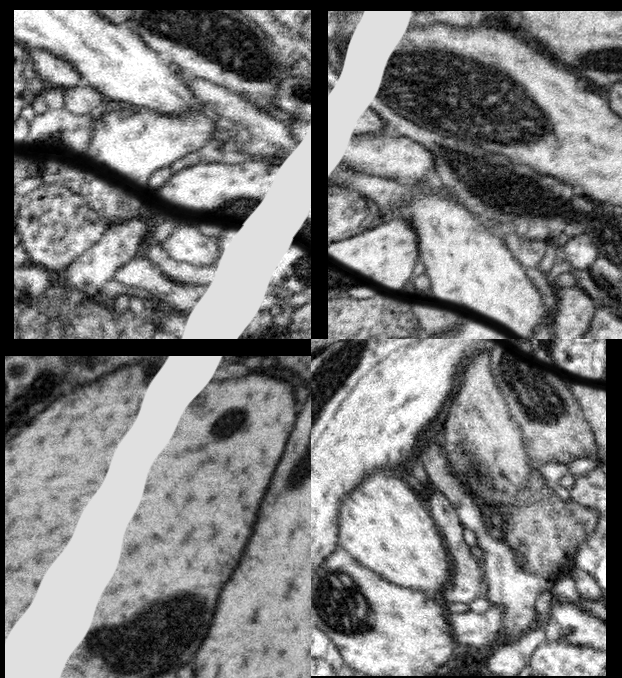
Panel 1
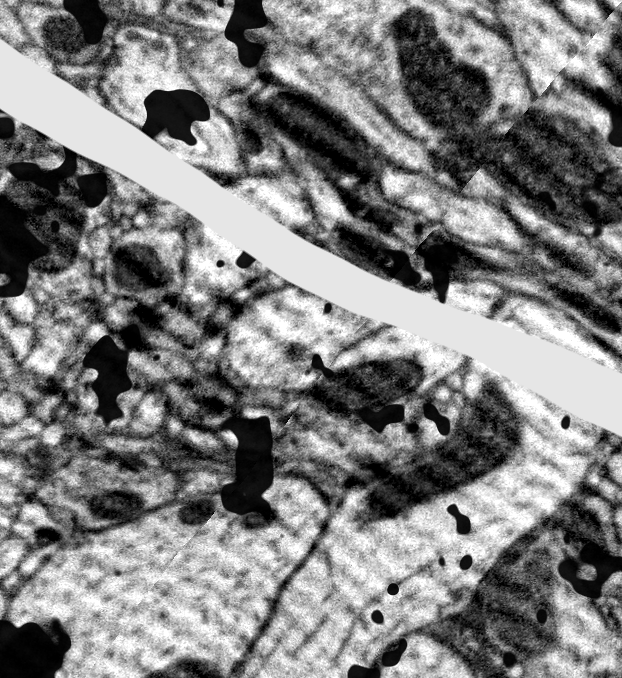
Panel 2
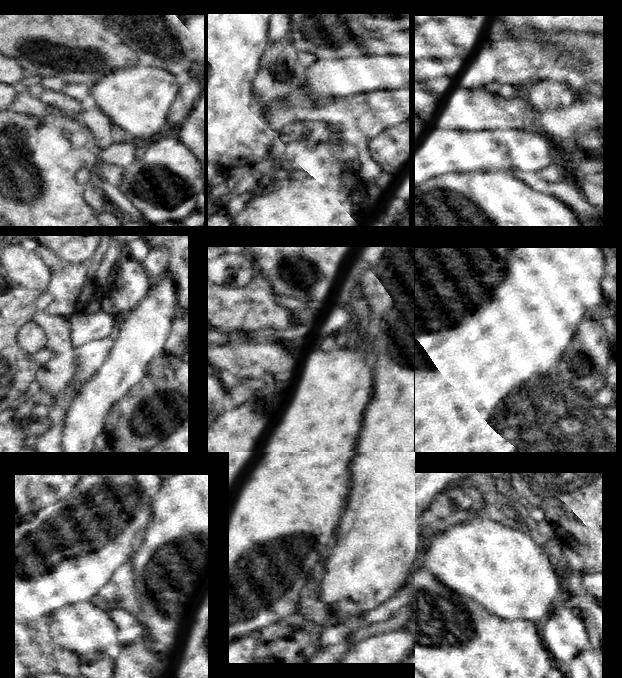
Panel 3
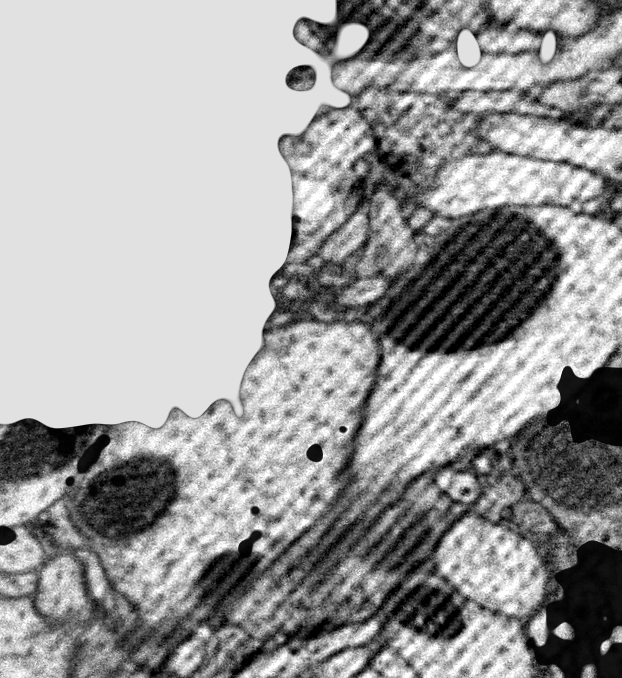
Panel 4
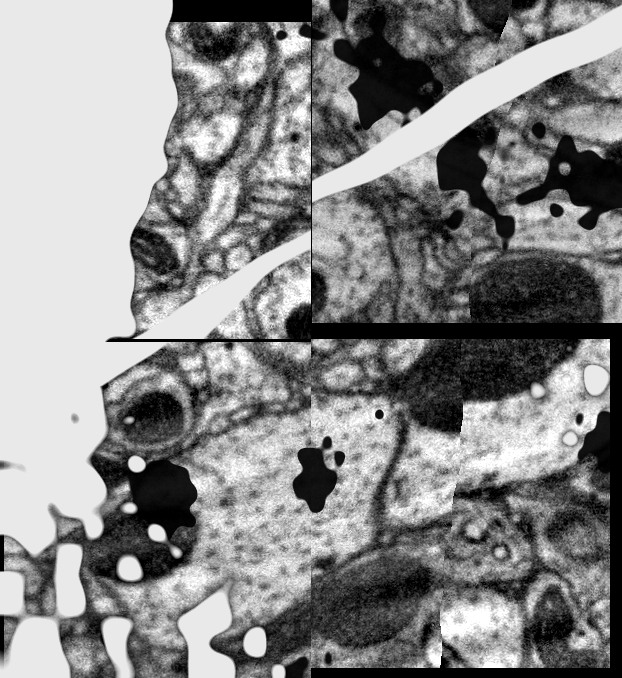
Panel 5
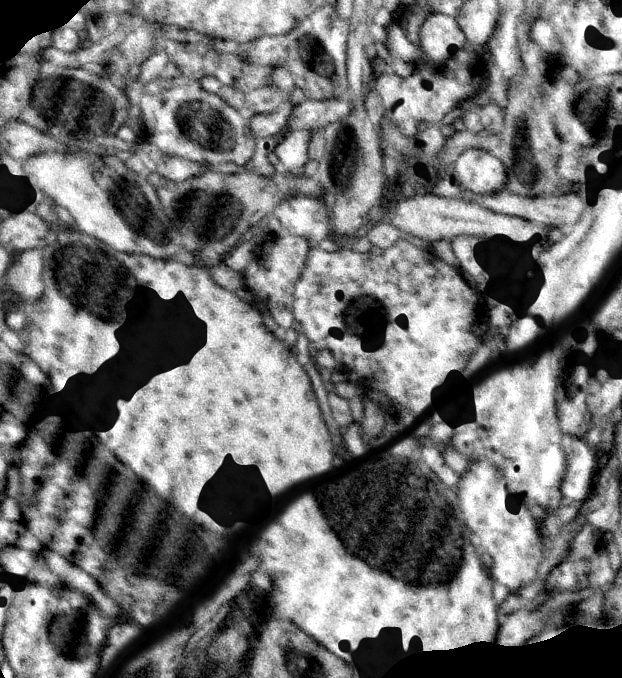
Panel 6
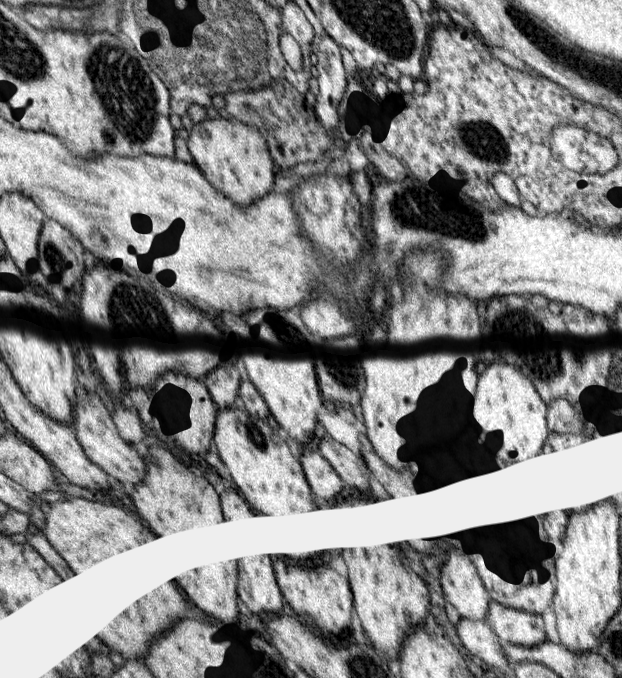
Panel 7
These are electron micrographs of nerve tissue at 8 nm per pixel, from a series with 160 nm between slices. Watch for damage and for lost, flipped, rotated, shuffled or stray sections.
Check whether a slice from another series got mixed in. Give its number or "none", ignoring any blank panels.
7

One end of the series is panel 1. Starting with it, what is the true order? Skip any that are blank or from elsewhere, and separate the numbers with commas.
1, 2, 3, 4, 5, 6

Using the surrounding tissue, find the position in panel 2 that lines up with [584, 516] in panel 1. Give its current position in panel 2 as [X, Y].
[607, 649]

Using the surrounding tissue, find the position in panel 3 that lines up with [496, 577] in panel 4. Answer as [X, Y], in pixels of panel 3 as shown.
[520, 590]

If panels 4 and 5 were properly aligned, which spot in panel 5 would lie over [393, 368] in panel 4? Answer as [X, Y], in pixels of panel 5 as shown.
[392, 447]

